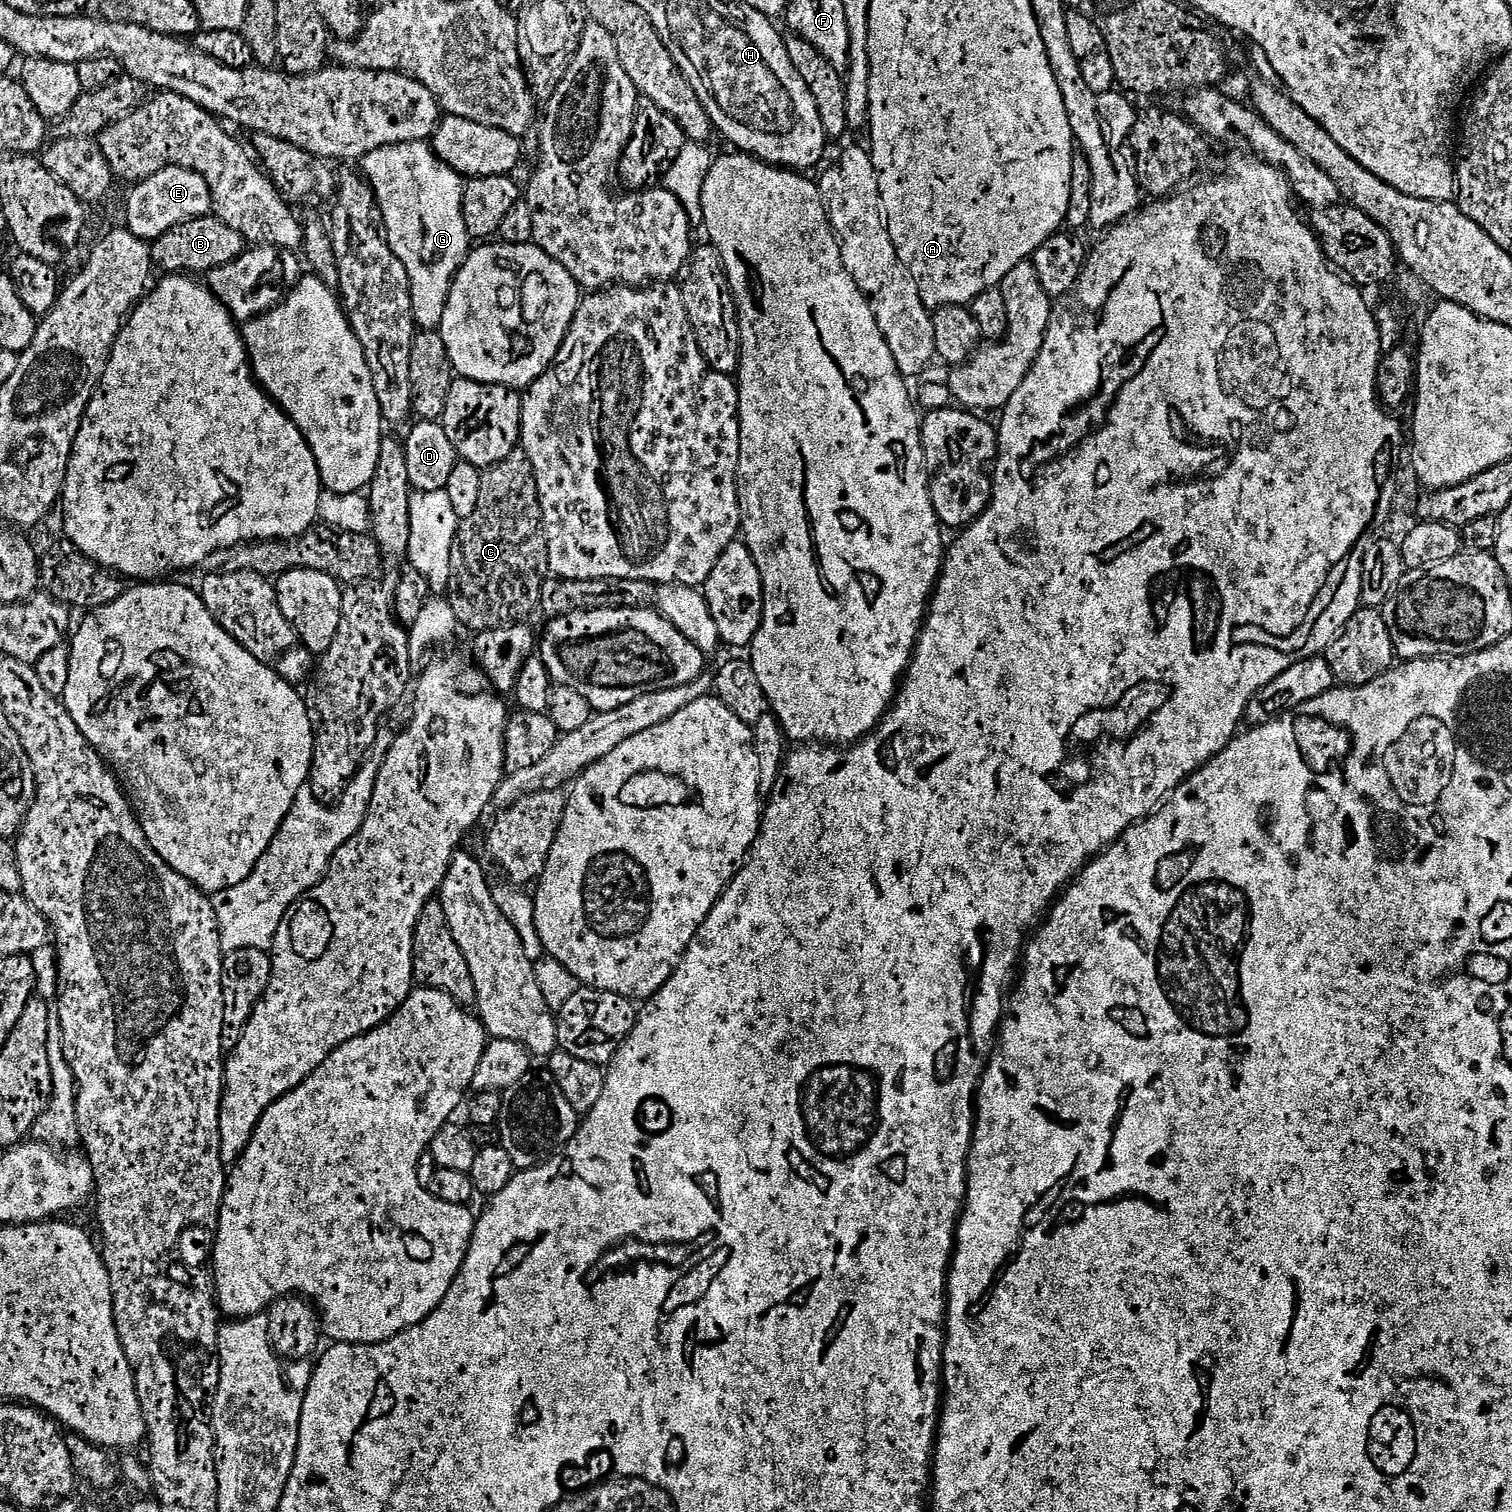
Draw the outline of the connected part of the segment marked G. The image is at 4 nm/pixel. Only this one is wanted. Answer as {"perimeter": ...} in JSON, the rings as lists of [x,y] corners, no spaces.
{"perimeter":[[[424,142],[379,148],[366,154],[362,166],[382,210],[390,250],[406,266],[417,329],[439,329],[442,314],[446,314],[452,279],[470,251],[470,237],[462,214],[465,177],[442,162]]]}

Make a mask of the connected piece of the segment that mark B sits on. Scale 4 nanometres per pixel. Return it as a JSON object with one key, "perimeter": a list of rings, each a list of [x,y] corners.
{"perimeter":[[[215,214],[199,216],[193,220],[182,222],[178,226],[170,226],[166,234],[151,241],[152,262],[164,274],[207,274],[218,266],[226,266],[234,262],[246,250],[246,241],[238,230],[226,226]]]}

